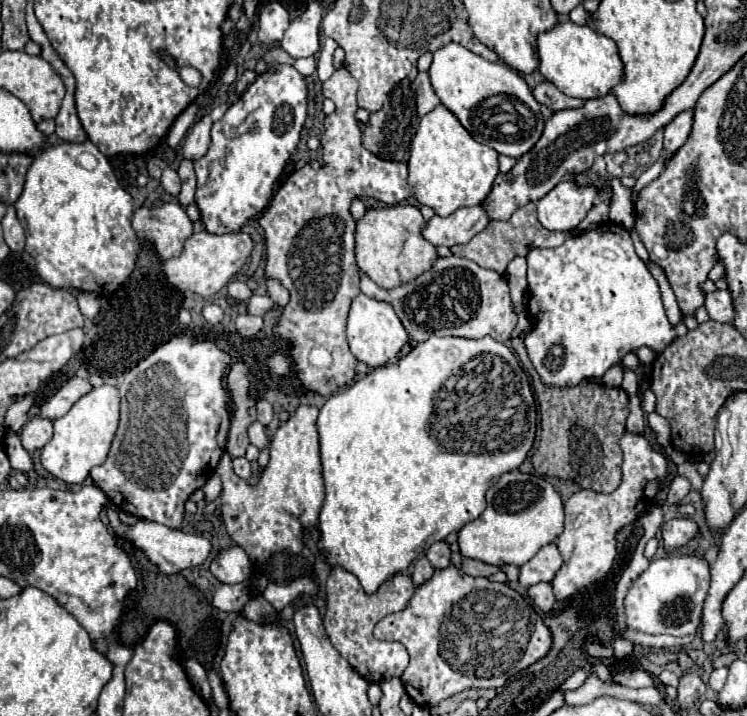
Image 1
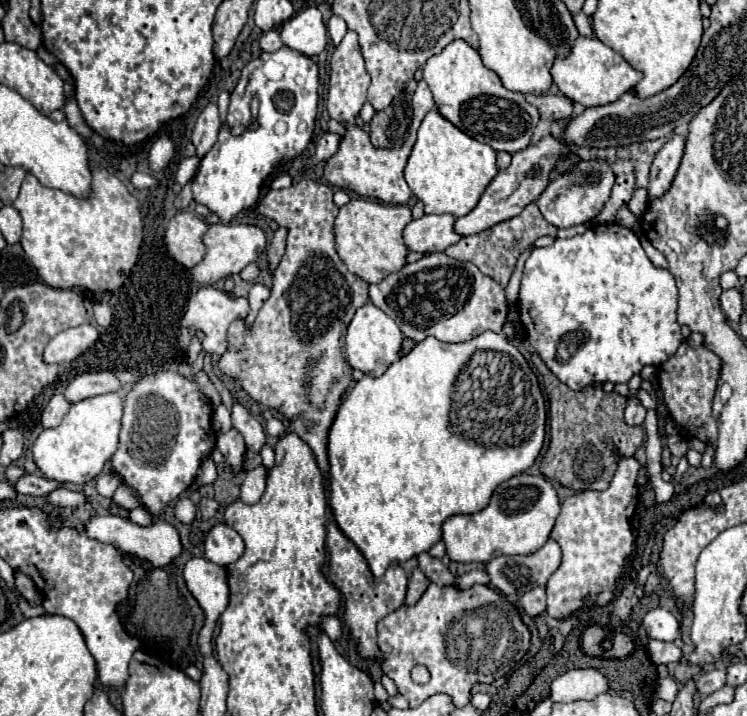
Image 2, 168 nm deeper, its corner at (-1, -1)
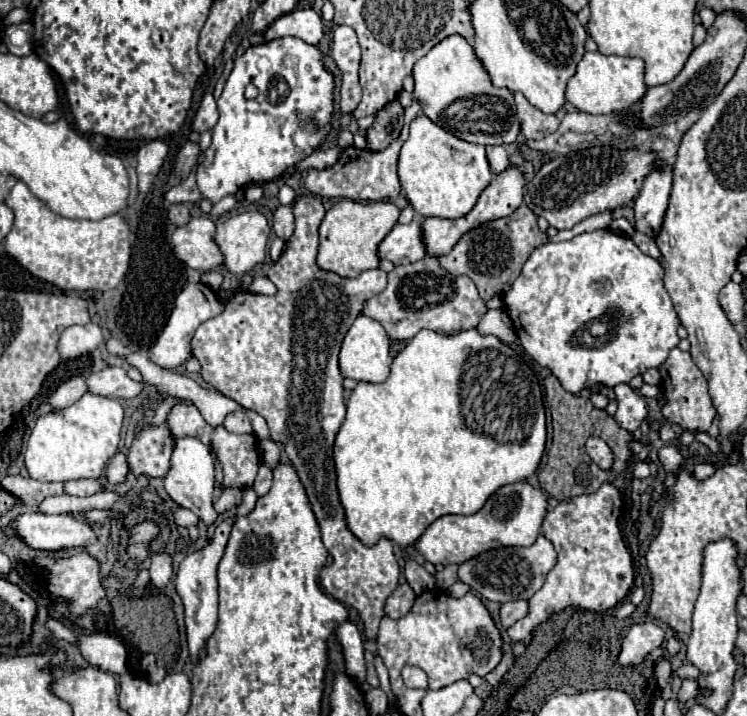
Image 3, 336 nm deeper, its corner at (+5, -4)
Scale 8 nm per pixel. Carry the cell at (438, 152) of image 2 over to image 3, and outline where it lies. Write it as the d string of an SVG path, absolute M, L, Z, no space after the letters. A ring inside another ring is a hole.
M418 115L410 123L410 137L400 149L398 177L406 199L422 217L458 219L476 205L480 193L492 181L492 171L482 145L466 143L434 125L428 117Z

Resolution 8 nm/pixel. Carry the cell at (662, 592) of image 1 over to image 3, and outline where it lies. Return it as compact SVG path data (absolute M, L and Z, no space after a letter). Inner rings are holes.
M654 621L632 625L628 635L620 643L620 653L616 657L616 663L620 667L640 665L650 651L660 647L662 641L664 641L664 631Z

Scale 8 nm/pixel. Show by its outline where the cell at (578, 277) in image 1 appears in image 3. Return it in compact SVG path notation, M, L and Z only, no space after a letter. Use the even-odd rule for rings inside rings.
M612 229L580 233L570 241L552 241L534 249L502 303L524 351L542 367L550 369L570 393L580 393L594 385L614 387L628 383L646 369L660 367L668 359L668 353L680 343L676 333L680 319L664 289L662 265L644 255L630 237L618 235Z

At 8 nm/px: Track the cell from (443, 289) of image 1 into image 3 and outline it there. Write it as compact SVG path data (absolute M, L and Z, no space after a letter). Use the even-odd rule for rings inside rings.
M426 257L410 265L398 265L388 273L388 287L364 303L362 315L382 323L390 339L412 339L420 329L432 329L442 335L474 329L486 313L486 303L468 277L452 277L440 267L438 259Z

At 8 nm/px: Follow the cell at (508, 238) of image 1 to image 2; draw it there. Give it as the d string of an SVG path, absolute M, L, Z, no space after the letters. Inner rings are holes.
M528 204L518 216L514 216L514 218L510 218L510 220L506 220L506 222L500 222L500 224L496 224L496 226L480 232L480 234L464 236L458 244L450 246L450 248L446 250L446 254L452 256L452 258L456 258L456 260L462 260L462 262L472 262L472 264L476 264L482 274L486 274L486 276L490 276L492 280L502 282L502 286L506 286L508 280L510 280L510 274L512 274L512 270L514 270L514 266L516 266L518 256L520 256L536 238L540 238L540 236L552 236L552 238L556 238L556 232L558 232L558 228L552 226L552 224L548 224L548 222L542 218L538 206L536 206L536 204Z

